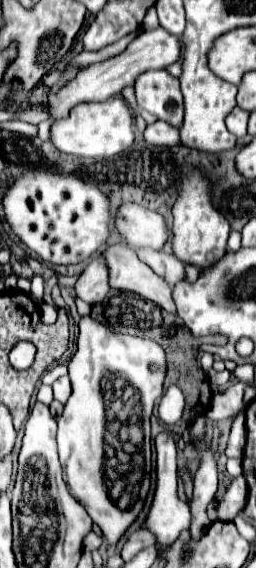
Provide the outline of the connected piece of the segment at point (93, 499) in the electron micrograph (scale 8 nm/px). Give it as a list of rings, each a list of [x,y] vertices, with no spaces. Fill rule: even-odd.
[[[83,316],[79,322],[77,352],[67,364],[69,378],[73,384],[73,394],[67,400],[63,414],[57,418],[57,446],[59,460],[65,470],[67,486],[71,496],[87,510],[91,520],[101,528],[109,546],[117,546],[127,528],[137,520],[143,510],[145,498],[149,494],[152,471],[151,410],[157,398],[163,396],[165,378],[165,352],[153,340],[139,336],[115,334],[91,316]],[[105,374],[119,374],[129,386],[141,394],[143,406],[143,442],[139,448],[117,448],[113,450],[115,460],[107,466],[107,456],[111,454],[105,444],[105,402],[101,392],[101,380]]]

